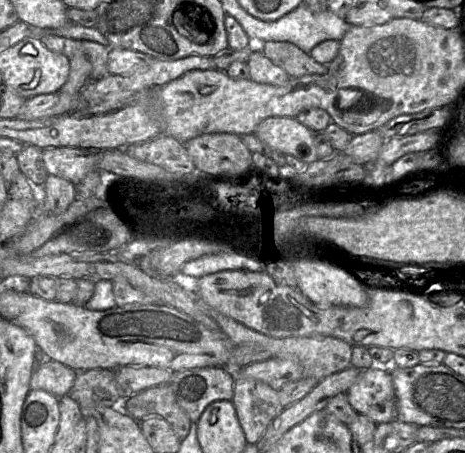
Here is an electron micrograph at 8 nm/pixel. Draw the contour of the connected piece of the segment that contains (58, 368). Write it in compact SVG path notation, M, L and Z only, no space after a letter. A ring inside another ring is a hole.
M46 359L38 363L33 371L30 388L31 390L44 390L61 398L69 394L76 381L77 373L58 361Z

